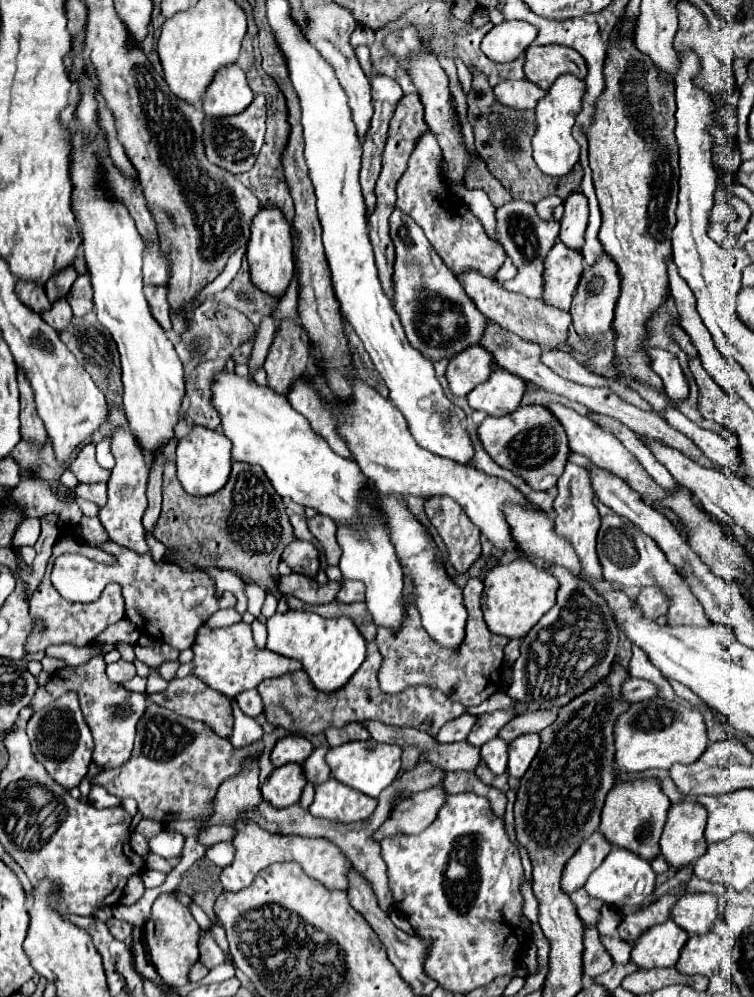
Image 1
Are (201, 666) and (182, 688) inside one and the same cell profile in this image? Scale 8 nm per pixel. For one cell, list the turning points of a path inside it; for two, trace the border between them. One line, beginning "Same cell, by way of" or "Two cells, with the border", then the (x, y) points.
Two cells, with the border (175, 678), (196, 676), (201, 682), (205, 683), (205, 686), (210, 687), (214, 691), (219, 691), (230, 699)

